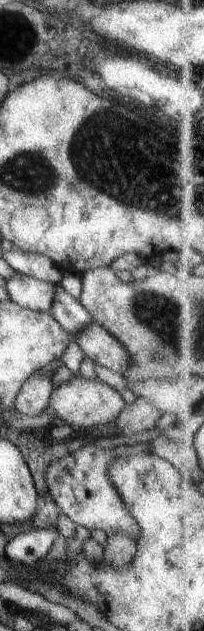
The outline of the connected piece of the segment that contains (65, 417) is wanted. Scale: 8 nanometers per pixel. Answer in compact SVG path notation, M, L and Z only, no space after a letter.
M73 374L67 381L60 383L56 387L52 387L46 409L35 417L26 417L24 415L19 428L22 430L34 430L37 427L40 430L48 427L55 419L56 421L60 421L61 424L69 425L74 433L87 432L91 427L107 425L114 421L124 405L125 403L118 392L107 384L104 384L104 382L101 382L97 378L90 380L80 377L78 374Z

